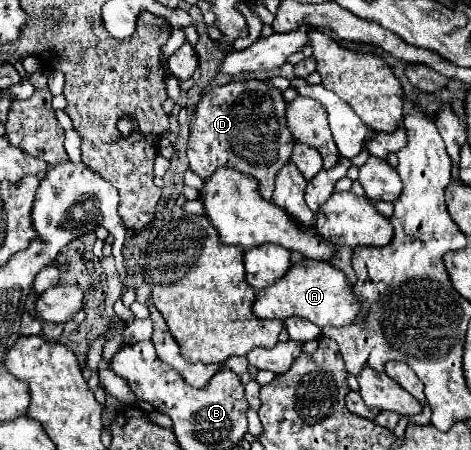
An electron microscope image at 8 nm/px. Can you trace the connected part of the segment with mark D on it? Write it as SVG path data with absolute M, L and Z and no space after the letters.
M231 81L211 89L197 103L197 121L191 127L187 157L191 169L201 177L211 177L217 167L231 167L259 181L261 195L271 201L275 175L289 163L293 137L285 123L285 99L279 89L253 91L241 81Z

